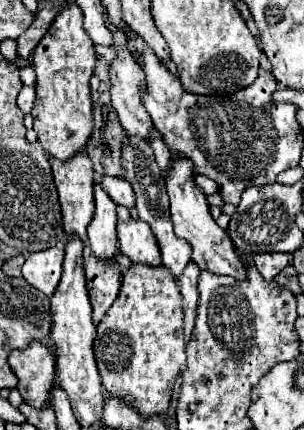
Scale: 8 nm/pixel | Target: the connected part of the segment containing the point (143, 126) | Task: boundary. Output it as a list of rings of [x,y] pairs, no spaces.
[[[108,23],[108,27],[114,33],[114,45],[112,47],[118,53],[118,59],[110,65],[110,83],[112,83],[110,97],[112,97],[112,107],[116,109],[116,113],[120,117],[120,123],[122,123],[122,127],[124,127],[124,131],[128,135],[132,135],[132,137],[134,135],[140,135],[142,139],[146,139],[148,137],[148,131],[152,129],[152,119],[146,113],[146,109],[142,105],[142,99],[140,99],[140,85],[144,83],[144,71],[138,67],[138,63],[132,59],[130,51],[126,49],[126,45],[124,45],[124,33],[120,33],[110,23]]]

